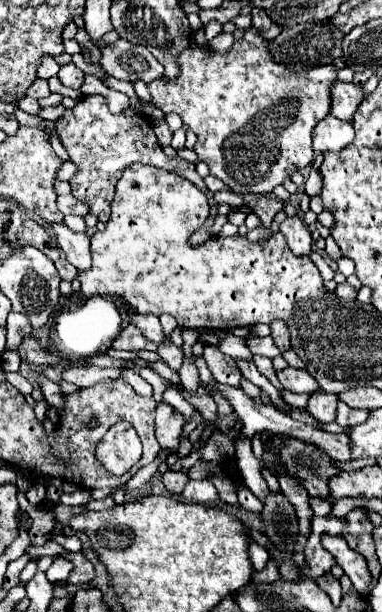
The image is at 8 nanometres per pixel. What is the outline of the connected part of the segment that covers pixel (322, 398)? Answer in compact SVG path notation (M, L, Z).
M316 392L310 396L306 412L310 416L314 416L320 422L334 422L336 418L336 404L338 404L338 396L336 394L326 394L326 392Z

